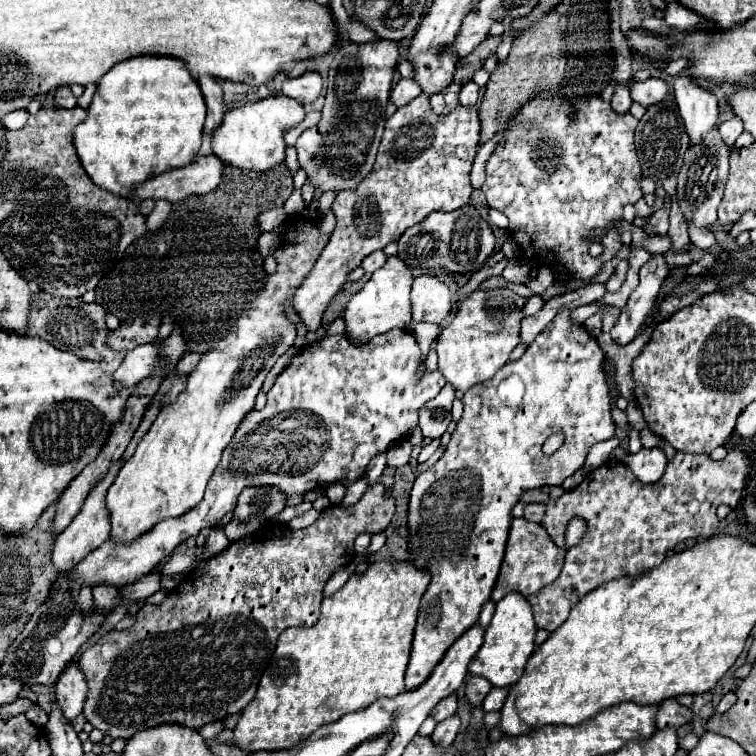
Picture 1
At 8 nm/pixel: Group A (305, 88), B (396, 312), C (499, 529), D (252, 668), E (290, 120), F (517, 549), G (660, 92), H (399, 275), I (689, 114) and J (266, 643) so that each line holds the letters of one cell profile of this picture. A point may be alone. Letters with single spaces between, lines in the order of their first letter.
A
B H
C
D J
E
F
G
I

